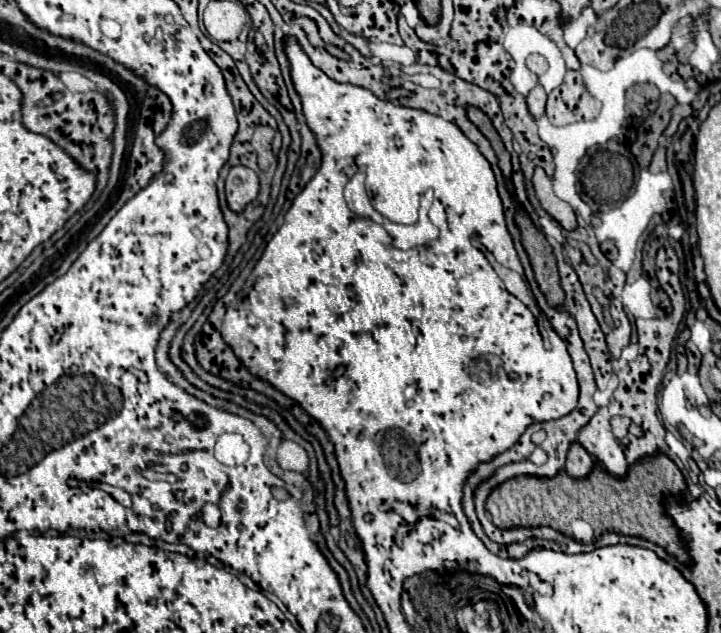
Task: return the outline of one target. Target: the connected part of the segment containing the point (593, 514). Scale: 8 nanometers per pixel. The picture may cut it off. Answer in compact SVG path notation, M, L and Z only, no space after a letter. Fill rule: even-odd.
M654 454L638 460L628 468L626 476L612 476L600 462L594 464L592 472L584 478L572 478L566 470L560 470L554 478L516 476L498 484L488 500L486 510L498 528L514 526L552 526L562 534L572 536L570 524L582 518L592 524L596 538L602 532L618 532L646 538L666 548L680 562L688 562L688 552L678 536L676 526L664 514L662 500L668 494L680 494L686 488L686 480L678 466L666 454Z

